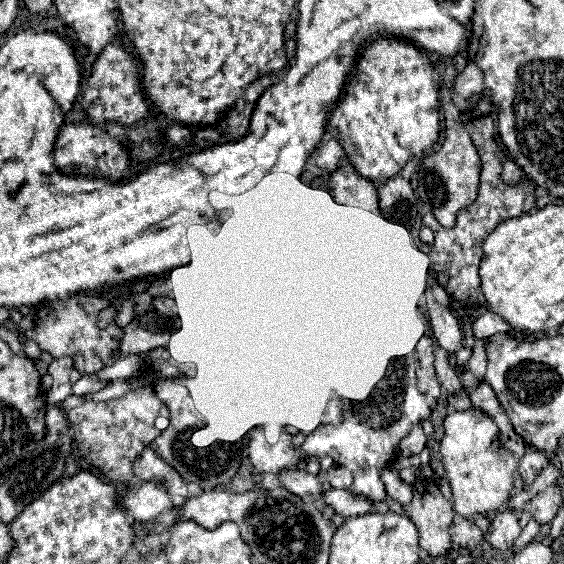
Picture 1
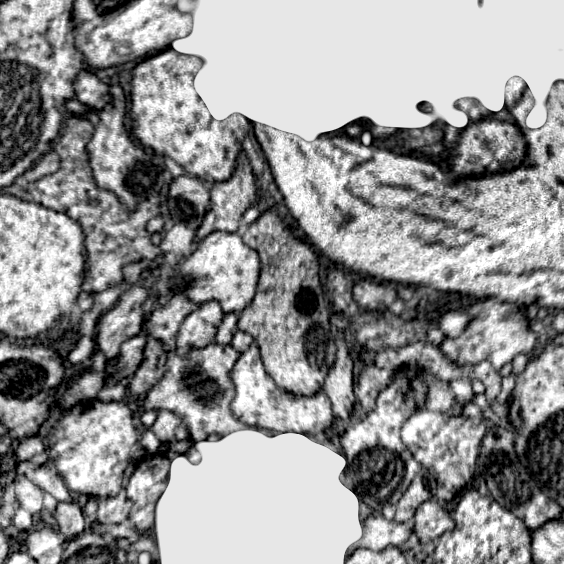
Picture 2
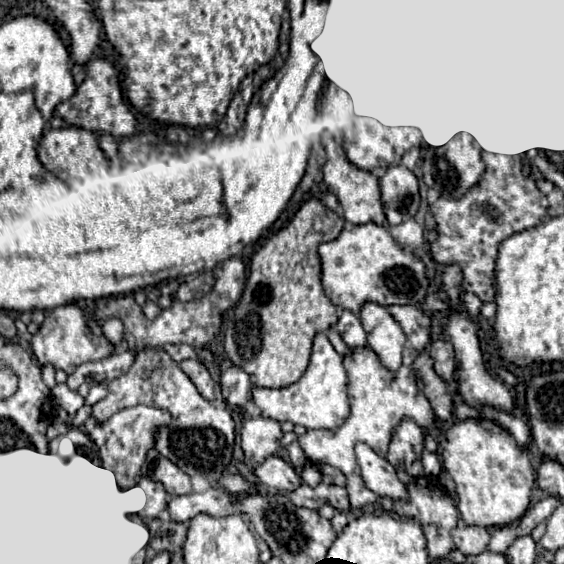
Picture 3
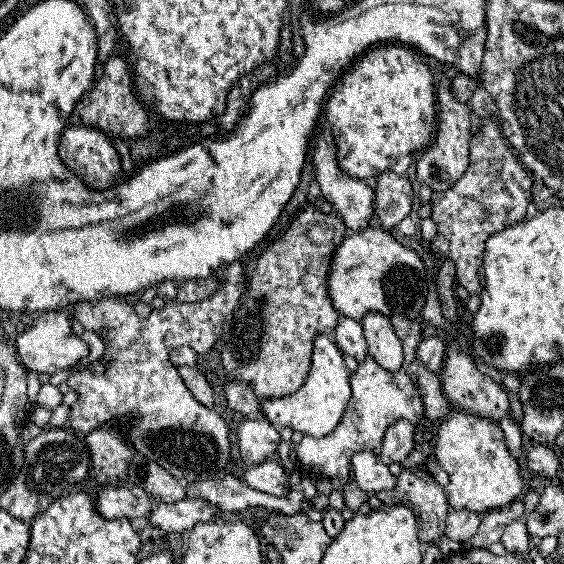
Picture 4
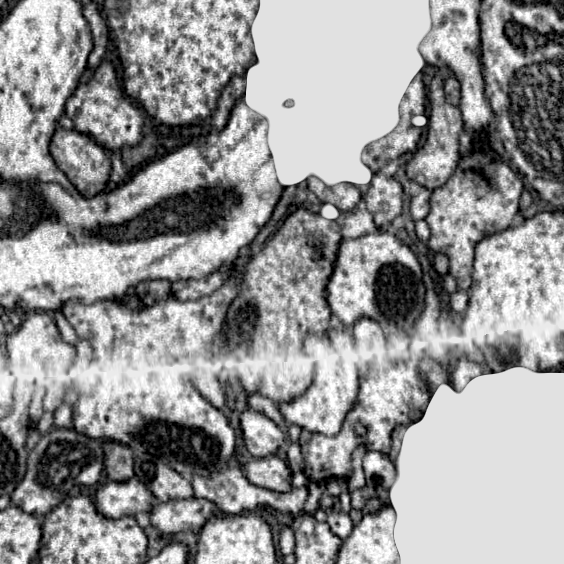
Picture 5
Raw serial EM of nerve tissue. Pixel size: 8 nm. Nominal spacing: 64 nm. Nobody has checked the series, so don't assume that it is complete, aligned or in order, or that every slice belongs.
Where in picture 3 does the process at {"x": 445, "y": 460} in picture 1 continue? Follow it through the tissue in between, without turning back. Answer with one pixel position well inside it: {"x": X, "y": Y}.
{"x": 493, "y": 478}

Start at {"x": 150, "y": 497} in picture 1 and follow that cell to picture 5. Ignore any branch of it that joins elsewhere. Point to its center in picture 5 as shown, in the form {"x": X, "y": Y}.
{"x": 115, "y": 499}

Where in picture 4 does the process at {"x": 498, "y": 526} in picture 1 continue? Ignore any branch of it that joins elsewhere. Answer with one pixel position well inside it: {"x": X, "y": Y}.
{"x": 516, "y": 540}

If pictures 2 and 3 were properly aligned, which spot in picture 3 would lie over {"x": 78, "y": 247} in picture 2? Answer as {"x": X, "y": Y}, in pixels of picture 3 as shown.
{"x": 504, "y": 261}

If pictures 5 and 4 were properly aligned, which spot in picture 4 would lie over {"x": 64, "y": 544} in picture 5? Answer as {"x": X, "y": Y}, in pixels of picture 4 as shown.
{"x": 55, "y": 545}

